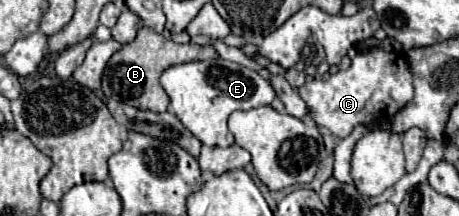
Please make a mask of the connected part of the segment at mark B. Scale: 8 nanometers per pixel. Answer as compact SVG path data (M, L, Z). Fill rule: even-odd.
M140 28L138 36L122 46L106 64L104 76L102 76L102 92L106 98L126 102L128 106L140 108L140 110L154 110L154 112L166 112L168 108L168 94L160 88L160 74L174 66L174 64L184 64L184 62L194 62L194 60L210 60L216 58L218 54L214 52L212 46L200 46L198 44L176 44L162 34L150 30L150 28Z

